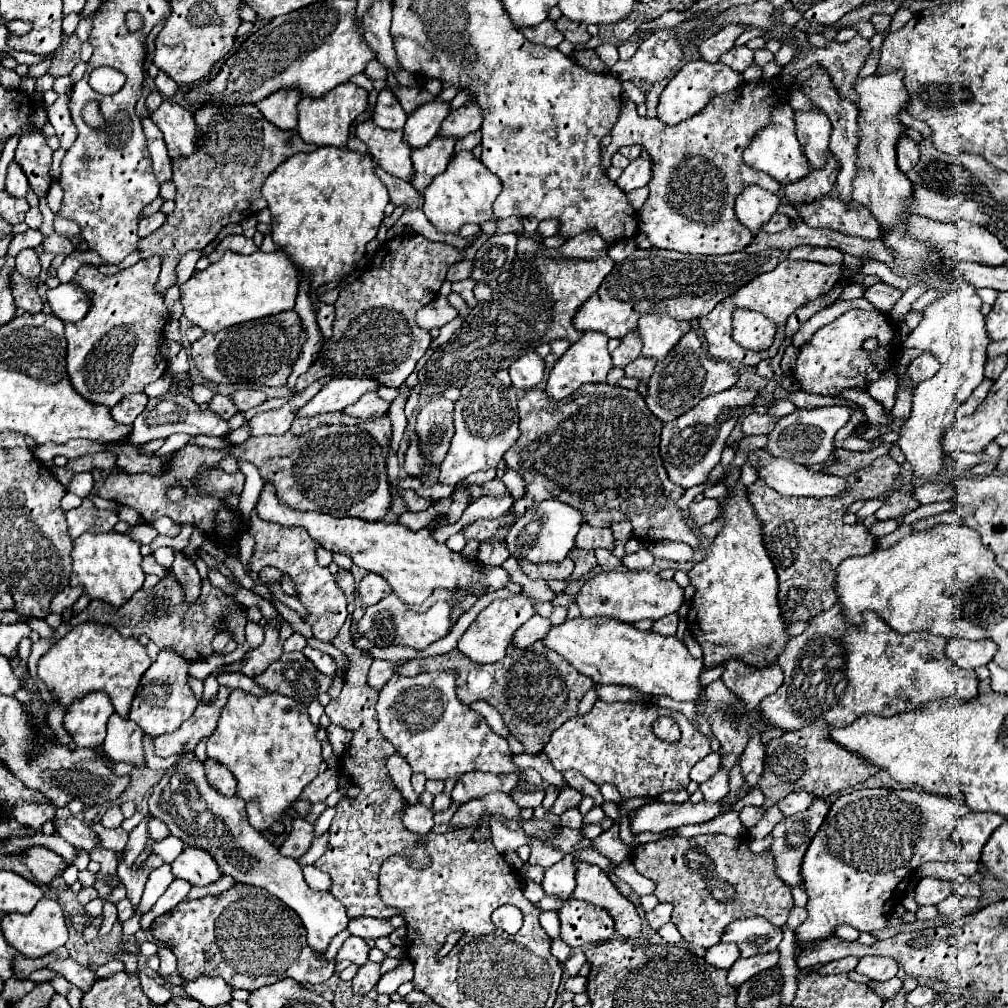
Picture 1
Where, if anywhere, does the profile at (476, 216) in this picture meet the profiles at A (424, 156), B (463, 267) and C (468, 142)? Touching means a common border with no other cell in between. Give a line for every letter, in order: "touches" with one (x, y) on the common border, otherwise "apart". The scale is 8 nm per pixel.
A: touches (438, 174)
B: apart
C: touches (463, 149)

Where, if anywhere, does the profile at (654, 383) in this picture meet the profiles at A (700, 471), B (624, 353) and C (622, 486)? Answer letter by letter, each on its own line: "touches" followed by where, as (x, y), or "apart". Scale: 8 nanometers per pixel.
A: touches (698, 403)
B: apart
C: touches (651, 411)

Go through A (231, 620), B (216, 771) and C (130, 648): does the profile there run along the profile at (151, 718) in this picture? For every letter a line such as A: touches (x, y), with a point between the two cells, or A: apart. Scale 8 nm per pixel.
A: touches (177, 654)
B: apart
C: touches (136, 690)

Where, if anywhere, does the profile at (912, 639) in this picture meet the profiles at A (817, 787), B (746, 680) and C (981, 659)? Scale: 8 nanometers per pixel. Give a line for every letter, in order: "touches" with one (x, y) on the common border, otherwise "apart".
A: touches (810, 724)
B: touches (777, 689)
C: touches (952, 659)

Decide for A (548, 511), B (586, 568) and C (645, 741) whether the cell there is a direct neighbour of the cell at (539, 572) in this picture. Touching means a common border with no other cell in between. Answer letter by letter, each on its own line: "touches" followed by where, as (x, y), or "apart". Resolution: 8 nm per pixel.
A: touches (543, 561)
B: touches (573, 567)
C: apart

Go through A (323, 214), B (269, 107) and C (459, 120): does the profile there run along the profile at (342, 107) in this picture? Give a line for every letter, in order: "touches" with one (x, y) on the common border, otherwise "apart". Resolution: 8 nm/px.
A: touches (332, 146)
B: touches (297, 112)
C: apart

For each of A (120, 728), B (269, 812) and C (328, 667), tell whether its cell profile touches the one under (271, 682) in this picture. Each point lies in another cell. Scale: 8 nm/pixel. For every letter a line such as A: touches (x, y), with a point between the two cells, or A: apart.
A: apart
B: touches (287, 695)
C: touches (314, 665)

